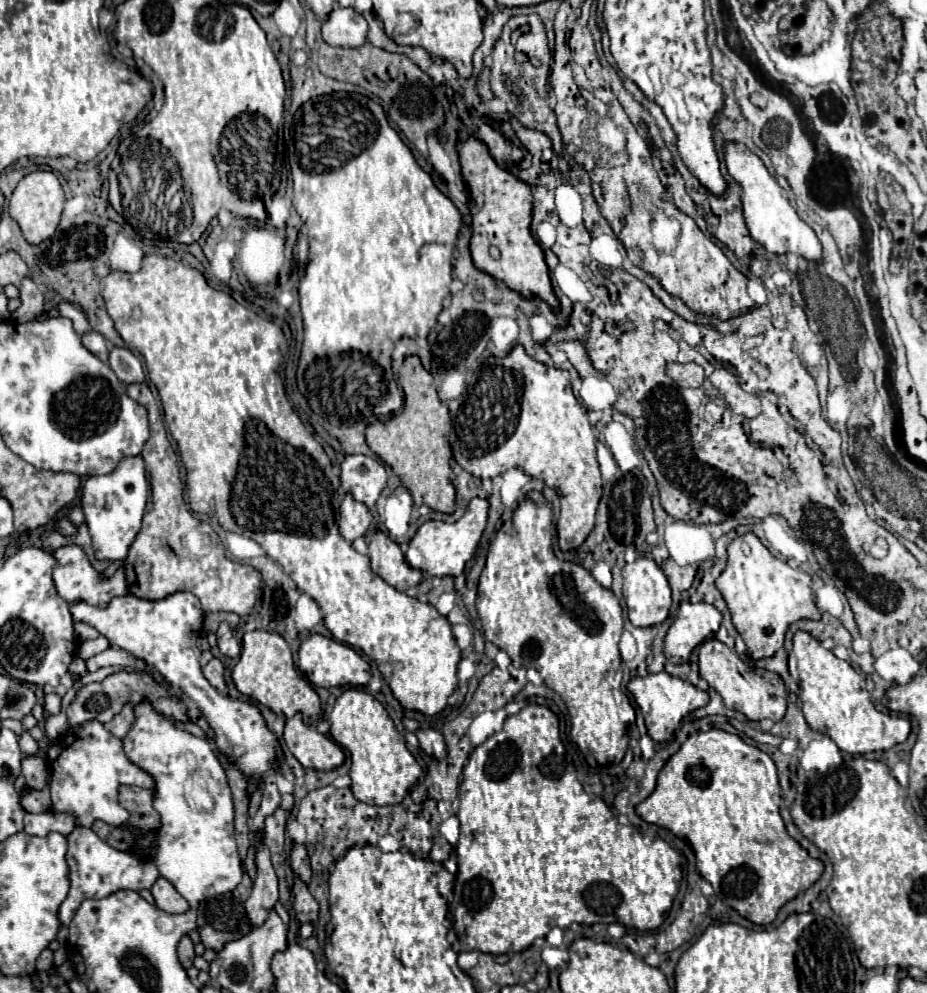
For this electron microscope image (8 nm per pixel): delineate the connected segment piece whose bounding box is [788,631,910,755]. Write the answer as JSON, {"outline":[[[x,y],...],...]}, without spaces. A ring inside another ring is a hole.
{"outline":[[[796,631],[793,648],[788,655],[788,669],[798,682],[802,711],[812,731],[828,735],[846,753],[872,753],[886,751],[902,743],[910,735],[910,721],[876,711],[866,681],[850,667],[848,661],[838,659],[832,651],[824,649],[818,639],[804,631]]]}

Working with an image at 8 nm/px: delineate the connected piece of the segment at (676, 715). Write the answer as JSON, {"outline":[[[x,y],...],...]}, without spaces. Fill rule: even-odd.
{"outline":[[[650,673],[646,677],[632,677],[630,683],[628,683],[628,691],[632,693],[636,705],[640,707],[640,711],[644,715],[648,735],[658,743],[672,737],[674,729],[678,727],[678,723],[682,721],[684,715],[688,715],[690,711],[704,707],[708,703],[706,691],[694,687],[688,681],[672,677],[668,673]]]}

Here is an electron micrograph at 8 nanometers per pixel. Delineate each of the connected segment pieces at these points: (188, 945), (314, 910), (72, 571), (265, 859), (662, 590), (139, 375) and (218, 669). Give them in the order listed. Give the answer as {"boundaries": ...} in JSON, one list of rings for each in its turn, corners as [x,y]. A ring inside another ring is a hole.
{"boundaries":[[[[184,935],[178,943],[178,957],[180,957],[180,963],[188,969],[192,967],[192,961],[194,961],[194,943],[188,935]]],[[[300,877],[294,879],[292,891],[294,891],[294,911],[296,911],[298,921],[302,921],[302,923],[316,921],[318,919],[318,901],[310,895],[306,883]]],[[[62,545],[54,551],[54,559],[56,559],[56,567],[54,567],[54,583],[56,583],[56,591],[62,599],[66,599],[68,603],[74,601],[86,601],[90,605],[96,607],[106,607],[106,603],[116,597],[116,595],[126,595],[128,593],[128,585],[126,585],[126,575],[124,569],[118,569],[110,579],[102,579],[100,573],[90,565],[86,553],[82,551],[82,547],[78,545]]],[[[262,841],[256,843],[256,867],[258,867],[258,877],[254,881],[250,897],[244,903],[246,915],[254,929],[266,921],[270,909],[278,901],[278,879],[270,863],[270,851],[264,847]]],[[[638,557],[632,563],[626,563],[622,569],[623,597],[627,605],[628,617],[636,627],[652,627],[662,623],[670,611],[670,585],[664,571],[650,557]]],[[[114,347],[110,351],[110,367],[116,373],[116,377],[124,383],[142,383],[144,371],[140,359],[124,347]]],[[[213,658],[208,662],[208,665],[202,667],[205,678],[218,689],[224,691],[226,689],[226,682],[224,679],[225,667],[218,658]]]]}

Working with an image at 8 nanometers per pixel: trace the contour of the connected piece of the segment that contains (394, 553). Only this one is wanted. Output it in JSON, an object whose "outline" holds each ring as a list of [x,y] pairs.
{"outline":[[[376,531],[368,543],[368,557],[372,571],[398,591],[408,591],[422,581],[422,573],[404,561],[400,547],[382,531]]]}

